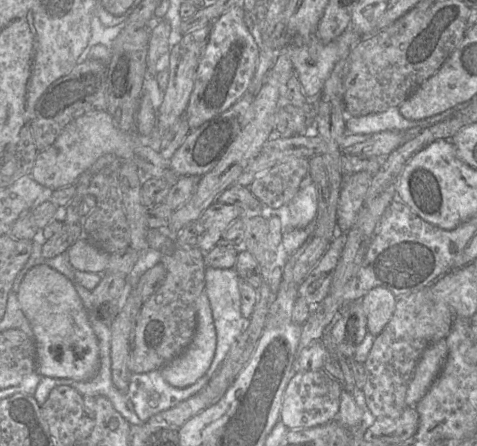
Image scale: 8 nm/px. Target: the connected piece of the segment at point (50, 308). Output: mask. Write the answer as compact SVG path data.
M40 264L24 276L17 297L32 328L37 350L36 372L51 378L92 379L99 369L99 343L74 283L54 268Z

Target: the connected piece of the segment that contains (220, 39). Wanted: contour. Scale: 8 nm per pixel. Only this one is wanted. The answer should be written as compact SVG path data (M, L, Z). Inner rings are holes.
M234 5L210 25L208 42L184 113L191 131L228 110L248 92L258 64L259 46L244 17L242 6Z

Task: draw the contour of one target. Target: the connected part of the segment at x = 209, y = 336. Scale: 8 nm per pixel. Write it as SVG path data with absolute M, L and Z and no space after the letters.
M203 290L203 293L197 300L196 311L197 326L191 344L180 356L160 369L165 381L176 388L188 387L199 380L208 371L215 355L217 334L210 301L205 290Z

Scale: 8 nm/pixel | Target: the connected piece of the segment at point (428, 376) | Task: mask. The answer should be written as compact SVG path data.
M445 338L433 343L423 352L407 388L405 403L408 407L415 406L427 393L438 377L447 353Z

